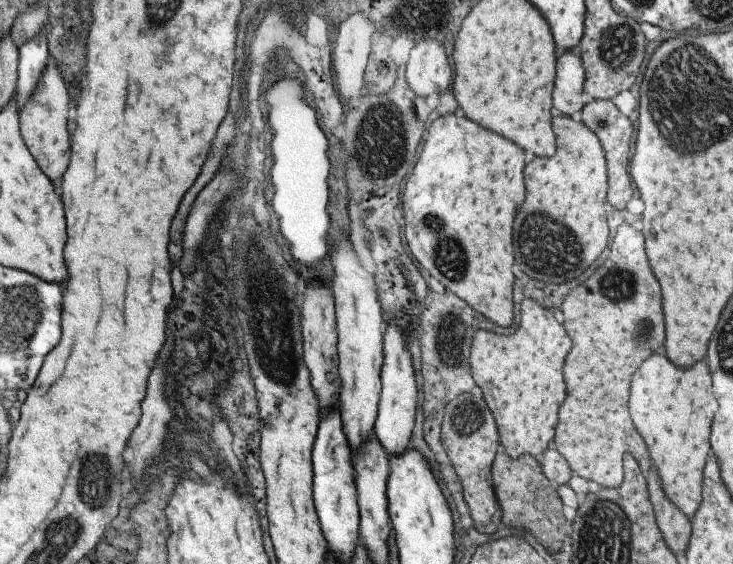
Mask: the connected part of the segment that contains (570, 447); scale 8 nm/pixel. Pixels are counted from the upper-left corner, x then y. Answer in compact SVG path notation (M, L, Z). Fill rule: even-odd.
M619 226L611 244L609 244L609 254L607 258L595 268L595 272L583 280L583 292L581 292L581 284L577 284L573 290L561 303L560 310L563 314L563 328L567 333L567 336L571 339L571 350L567 352L565 356L565 364L563 364L563 378L565 378L565 386L567 386L567 396L563 400L563 404L559 406L559 412L557 412L557 424L555 425L553 442L555 442L555 448L557 452L563 456L565 462L569 465L571 472L585 480L593 480L597 482L599 486L603 488L619 488L621 481L623 480L622 462L627 452L635 458L635 462L639 462L639 468L641 470L647 470L649 468L649 456L645 454L645 444L641 440L641 436L635 432L633 424L631 424L631 418L629 418L629 412L627 412L627 386L629 386L629 380L631 380L631 374L637 370L637 366L647 358L651 356L653 352L659 352L659 348L663 346L663 316L661 316L661 296L659 296L659 286L657 286L657 280L653 276L653 272L649 270L649 264L647 264L647 258L645 258L645 250L643 250L643 236L633 230L631 226Z

